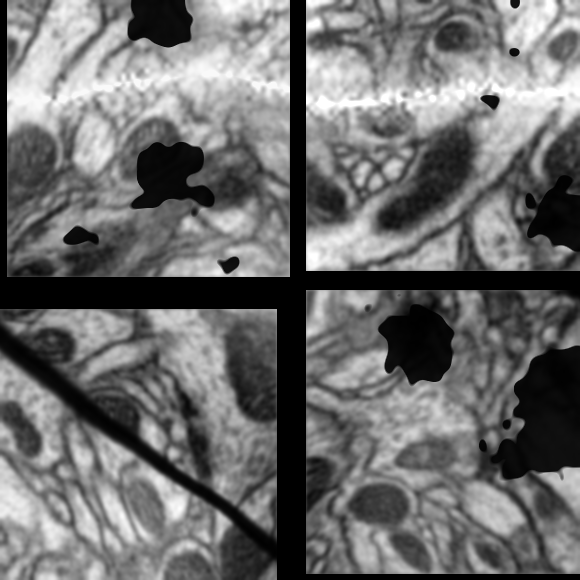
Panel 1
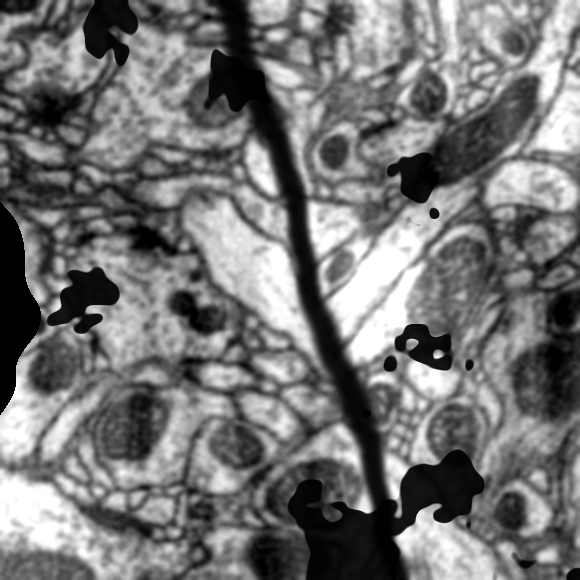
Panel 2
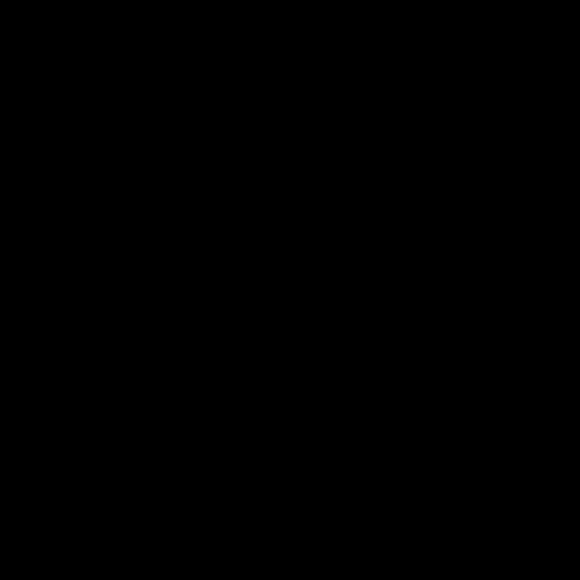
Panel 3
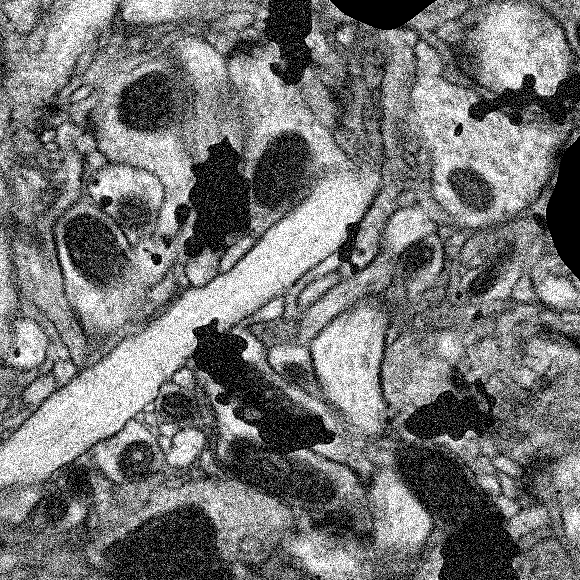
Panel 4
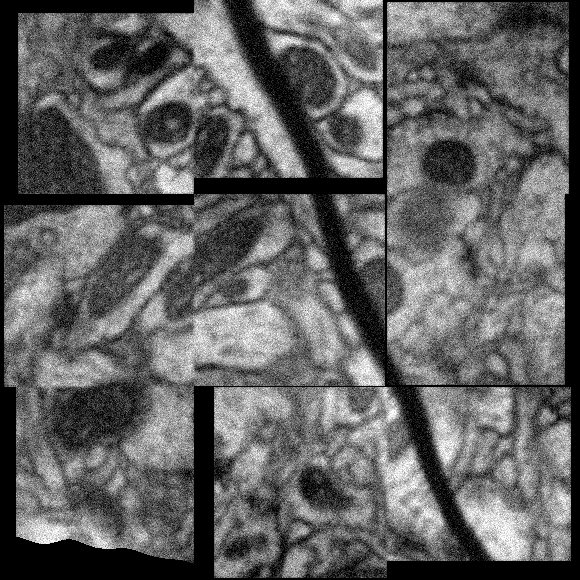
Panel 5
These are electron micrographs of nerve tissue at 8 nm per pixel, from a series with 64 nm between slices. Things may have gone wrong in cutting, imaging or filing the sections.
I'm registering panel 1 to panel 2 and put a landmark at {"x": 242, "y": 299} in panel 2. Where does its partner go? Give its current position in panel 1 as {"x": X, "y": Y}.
{"x": 14, "y": 472}

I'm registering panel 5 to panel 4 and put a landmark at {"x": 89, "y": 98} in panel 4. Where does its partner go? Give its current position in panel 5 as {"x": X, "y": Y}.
{"x": 469, "y": 116}

